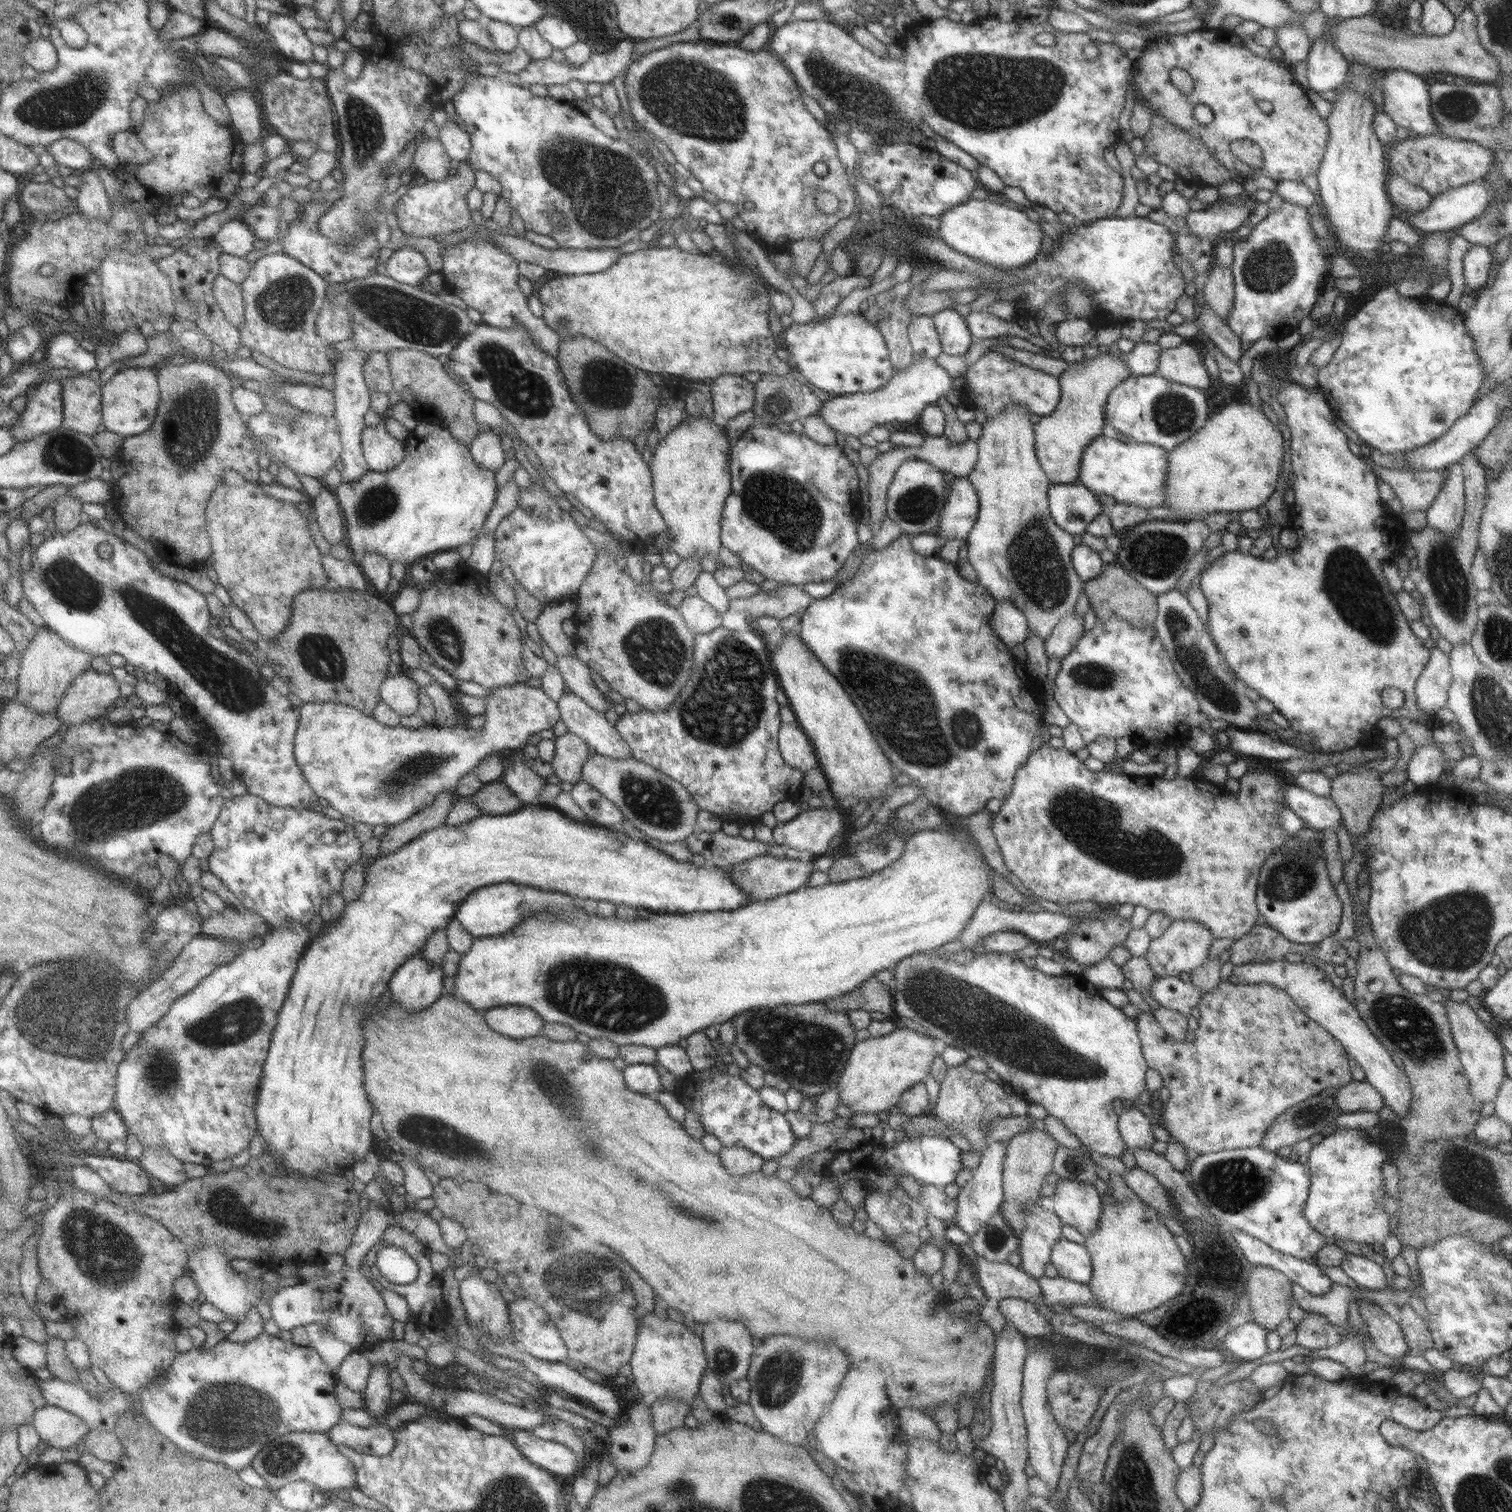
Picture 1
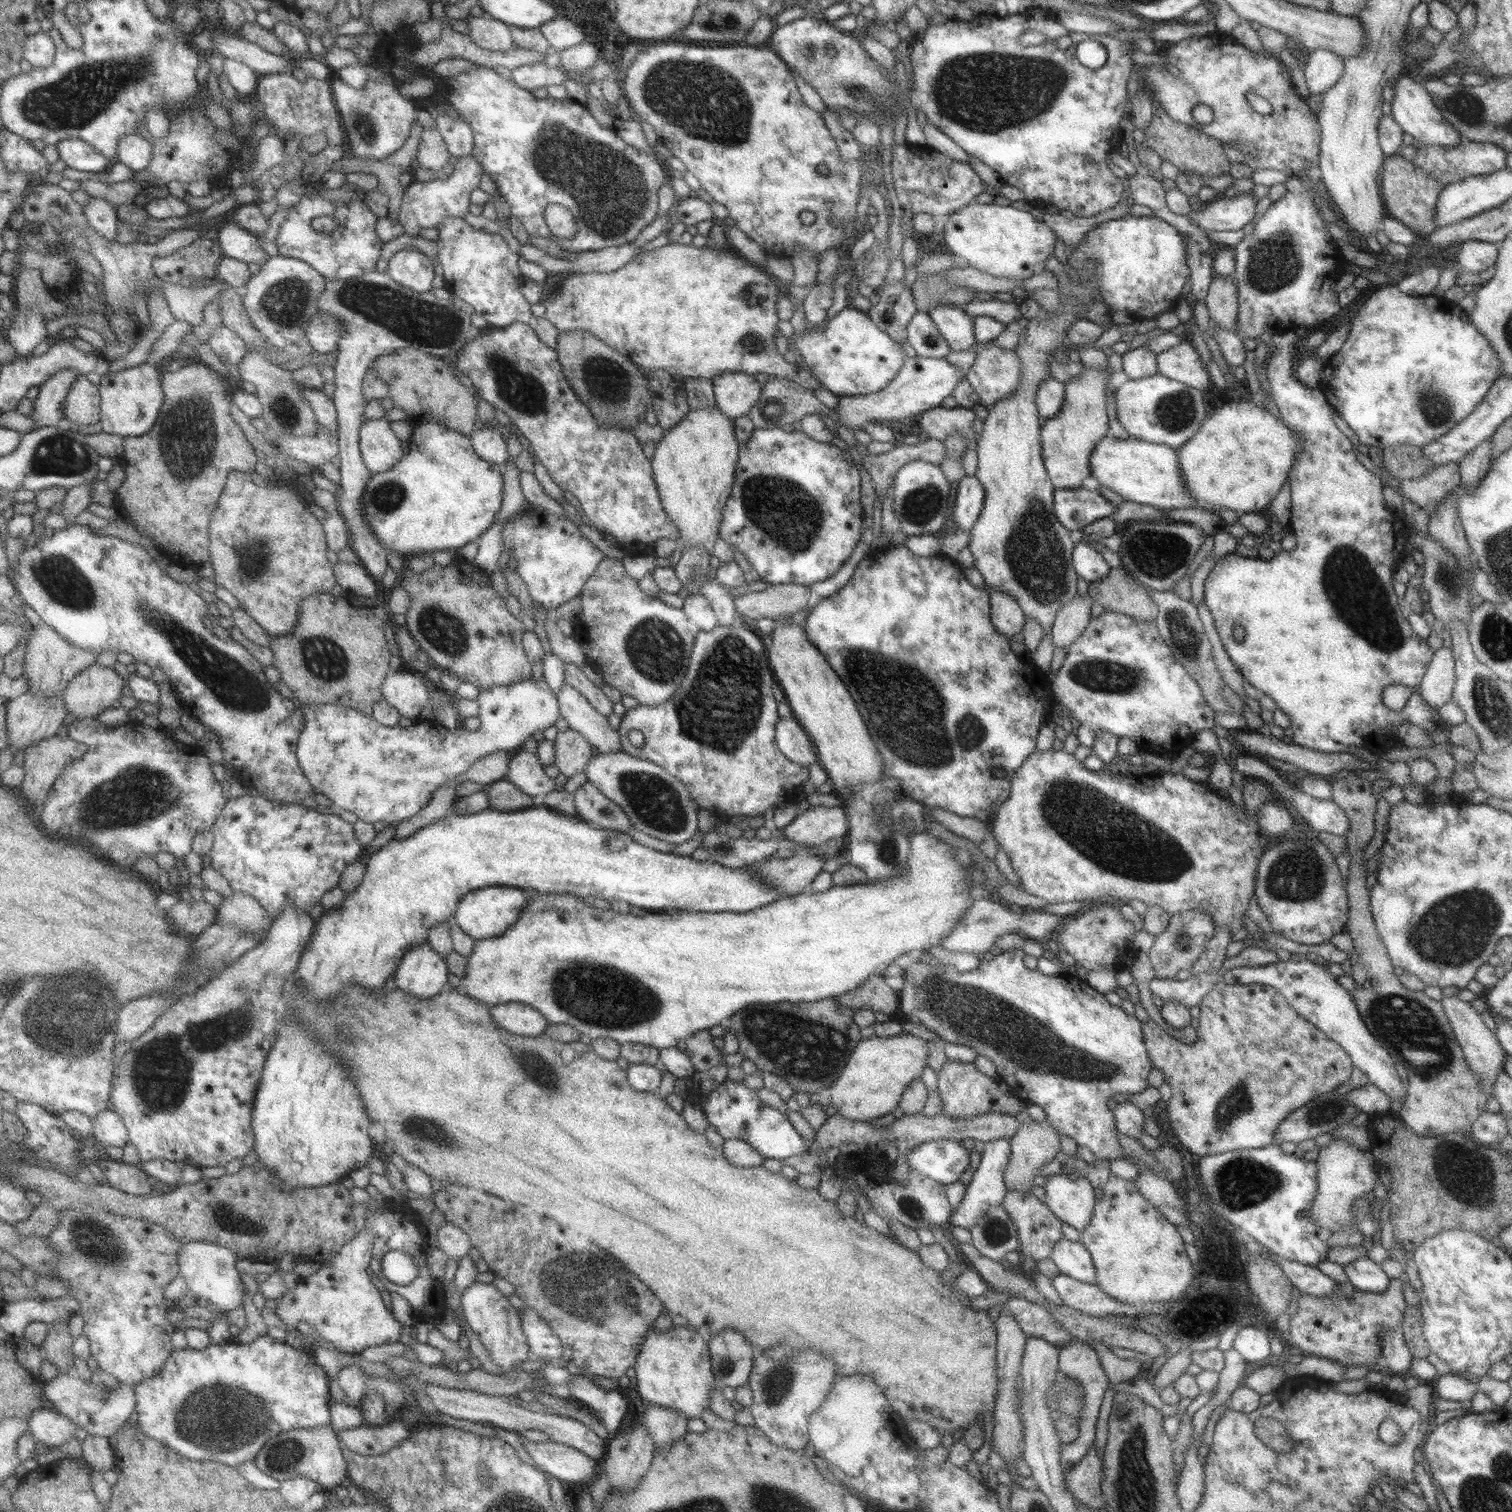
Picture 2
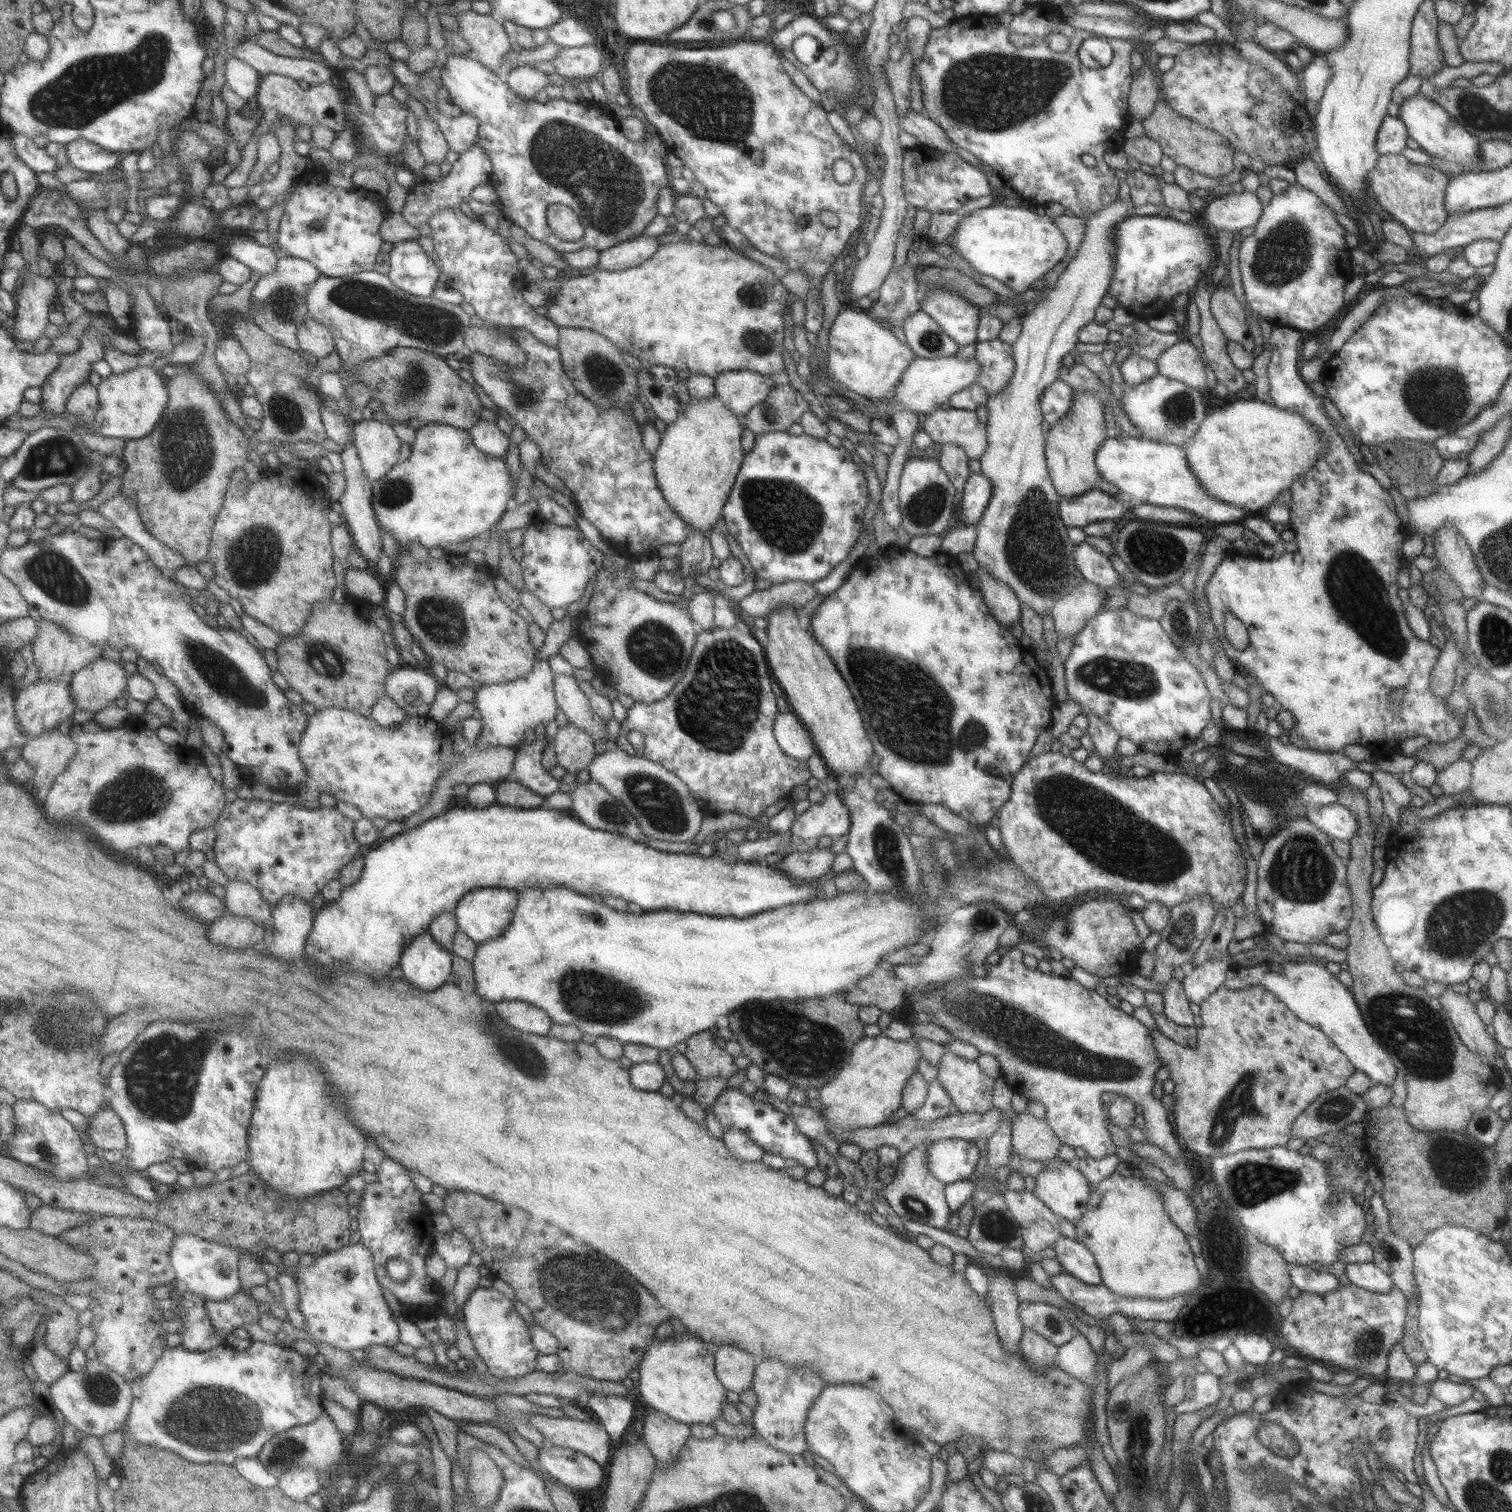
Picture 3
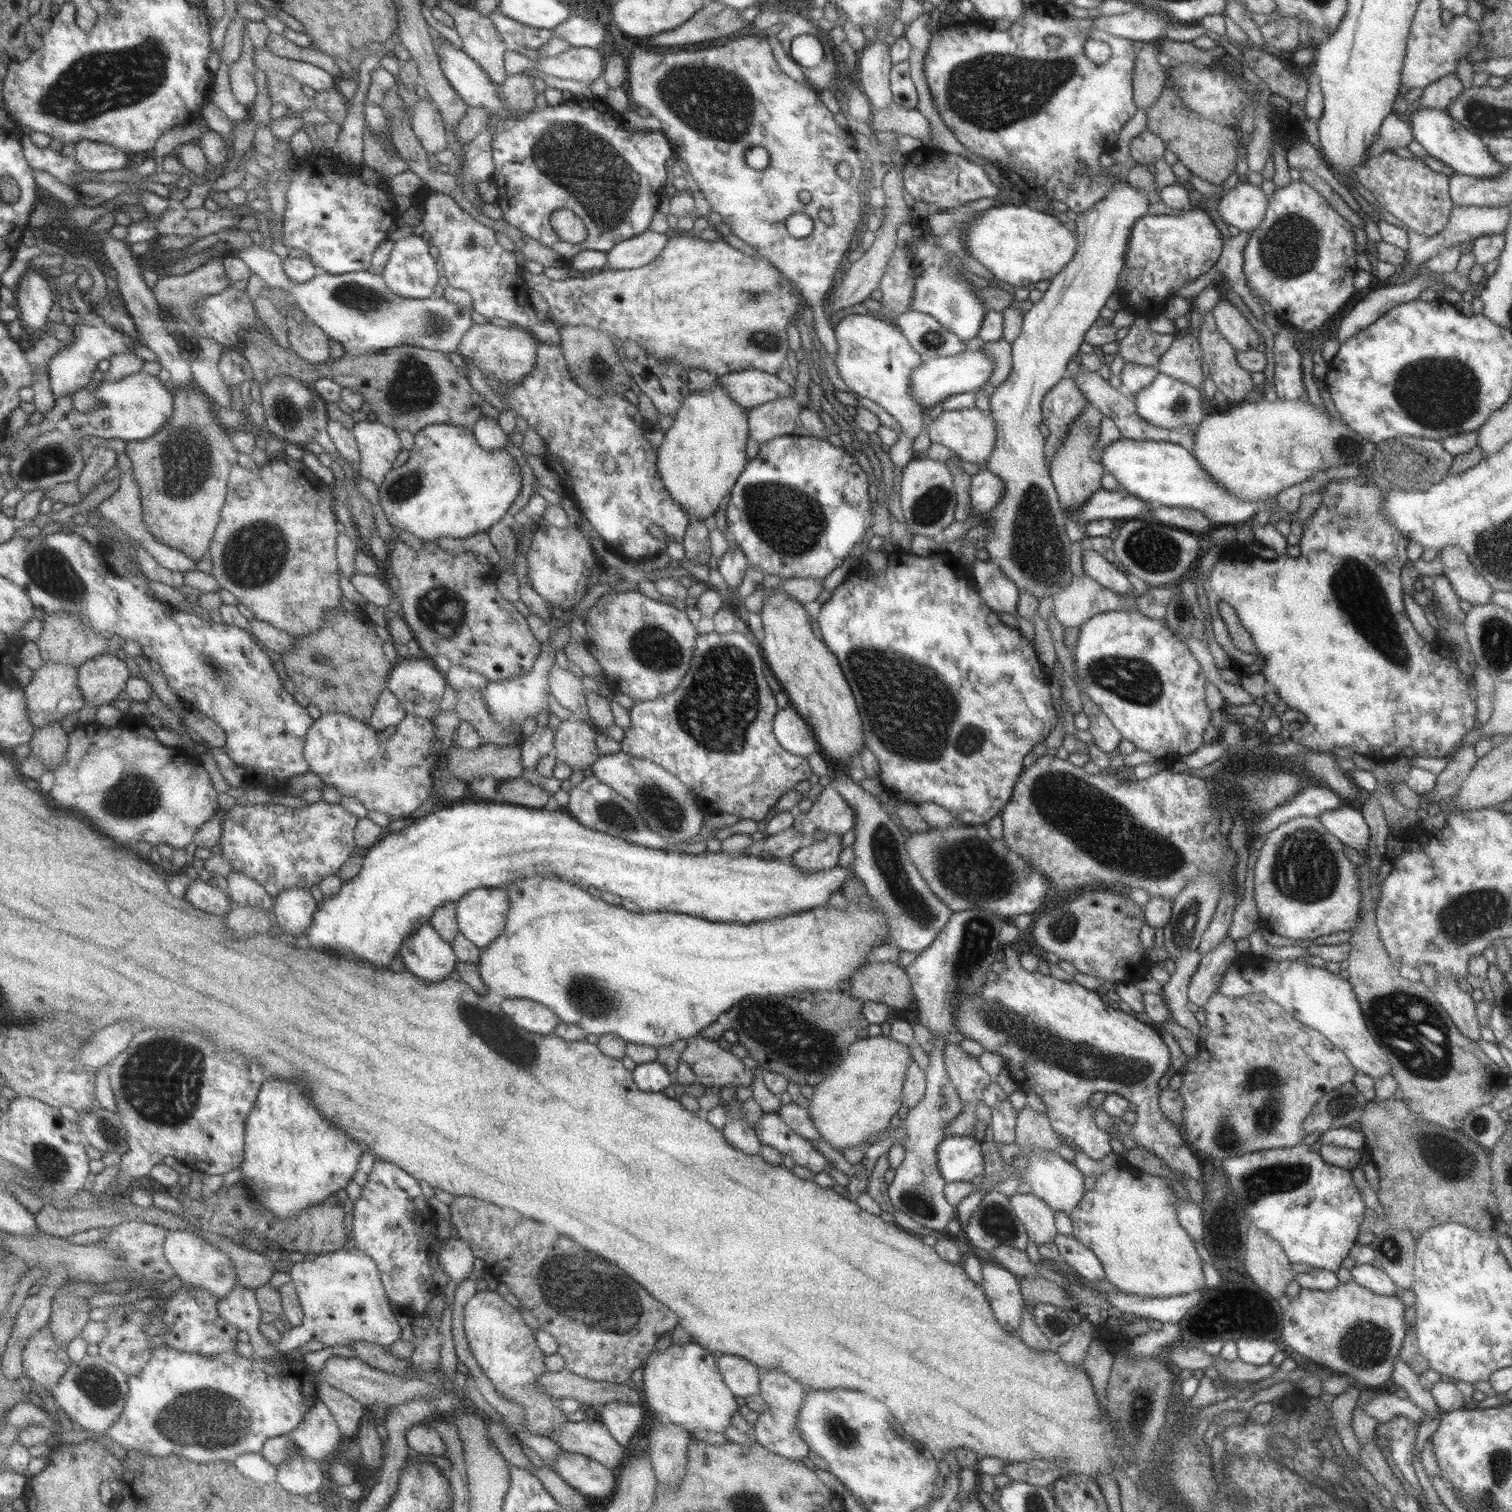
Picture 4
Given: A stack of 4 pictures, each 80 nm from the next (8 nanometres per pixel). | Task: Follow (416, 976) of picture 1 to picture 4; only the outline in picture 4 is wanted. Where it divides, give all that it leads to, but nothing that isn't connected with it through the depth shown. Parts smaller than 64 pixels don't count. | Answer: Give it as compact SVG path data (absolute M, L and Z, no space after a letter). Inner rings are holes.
M430 922L422 924L421 928L418 928L413 935L409 935L404 940L400 955L405 967L422 980L425 980L427 984L447 979L450 976L449 974L456 969L458 963L454 945L445 940Z

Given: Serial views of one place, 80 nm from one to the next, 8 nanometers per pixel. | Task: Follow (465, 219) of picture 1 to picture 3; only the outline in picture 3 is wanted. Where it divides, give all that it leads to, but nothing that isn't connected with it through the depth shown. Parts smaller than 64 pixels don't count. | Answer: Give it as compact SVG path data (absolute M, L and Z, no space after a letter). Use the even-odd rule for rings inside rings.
M475 141L469 150L459 155L450 168L446 168L445 178L442 181L421 181L408 191L402 210L405 220L411 226L420 228L427 226L432 216L444 209L461 208L463 201L467 203L471 199L471 190L480 184L487 183L491 173L491 162Z

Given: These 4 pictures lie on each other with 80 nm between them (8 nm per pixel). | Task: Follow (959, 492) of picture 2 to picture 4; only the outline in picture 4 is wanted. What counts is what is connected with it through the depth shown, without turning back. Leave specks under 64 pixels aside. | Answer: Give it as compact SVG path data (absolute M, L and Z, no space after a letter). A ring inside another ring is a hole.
M987 469L971 475L968 497L975 514L985 516L999 500L1003 489L999 478Z

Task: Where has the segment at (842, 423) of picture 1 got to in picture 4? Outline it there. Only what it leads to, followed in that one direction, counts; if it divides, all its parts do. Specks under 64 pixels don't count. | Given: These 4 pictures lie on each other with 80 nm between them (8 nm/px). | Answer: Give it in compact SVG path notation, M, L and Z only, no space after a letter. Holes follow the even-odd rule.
M980 348L965 350L946 357L924 358L923 362L909 375L911 397L925 410L929 410L955 394L975 392L979 386L987 383L991 371L992 360Z

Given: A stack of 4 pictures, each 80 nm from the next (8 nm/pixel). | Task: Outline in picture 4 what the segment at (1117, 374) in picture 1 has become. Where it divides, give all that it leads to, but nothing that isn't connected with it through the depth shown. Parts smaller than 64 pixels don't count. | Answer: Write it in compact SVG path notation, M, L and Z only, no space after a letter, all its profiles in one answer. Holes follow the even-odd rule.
M1087 403L1067 425L1066 433L1060 440L1060 445L1053 451L1050 458L1048 473L1063 509L1078 511L1078 508L1089 496L1100 488L1103 469L1098 462L1091 460L1089 454L1096 445L1102 415L1102 412L1096 406Z

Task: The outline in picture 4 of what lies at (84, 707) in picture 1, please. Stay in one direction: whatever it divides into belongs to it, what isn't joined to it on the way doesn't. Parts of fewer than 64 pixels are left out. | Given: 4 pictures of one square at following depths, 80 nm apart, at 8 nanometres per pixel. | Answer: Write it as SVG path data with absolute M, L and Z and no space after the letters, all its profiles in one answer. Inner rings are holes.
M105 653L86 662L80 668L79 676L79 686L86 697L86 706L99 708L126 690L131 670L123 659Z

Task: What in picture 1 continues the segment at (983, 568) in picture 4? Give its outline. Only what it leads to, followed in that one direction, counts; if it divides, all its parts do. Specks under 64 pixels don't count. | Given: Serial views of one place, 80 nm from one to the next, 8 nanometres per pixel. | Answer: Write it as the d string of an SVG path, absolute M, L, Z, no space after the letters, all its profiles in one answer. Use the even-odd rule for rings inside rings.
M996 602L990 625L996 637L1010 650L1021 644L1029 631L1025 615L1012 602Z

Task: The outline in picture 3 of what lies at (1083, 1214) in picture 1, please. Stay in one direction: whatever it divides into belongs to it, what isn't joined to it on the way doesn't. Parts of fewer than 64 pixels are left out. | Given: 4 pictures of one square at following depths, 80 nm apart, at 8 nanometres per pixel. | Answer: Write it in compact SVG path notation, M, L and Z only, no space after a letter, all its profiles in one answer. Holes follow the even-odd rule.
M1054 1156L1041 1162L1044 1169L1036 1174L1032 1193L1056 1215L1073 1225L1083 1217L1088 1201L1089 1182L1072 1163Z

